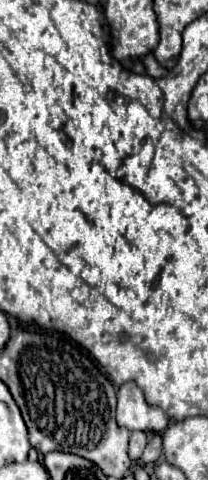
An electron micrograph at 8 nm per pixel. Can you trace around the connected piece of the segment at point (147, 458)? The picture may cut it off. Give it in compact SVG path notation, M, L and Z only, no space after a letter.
M154 434L154 436L150 438L150 442L148 442L148 446L146 446L140 462L142 462L142 464L150 464L150 462L154 464L160 456L162 456L162 436L160 436L160 434Z

